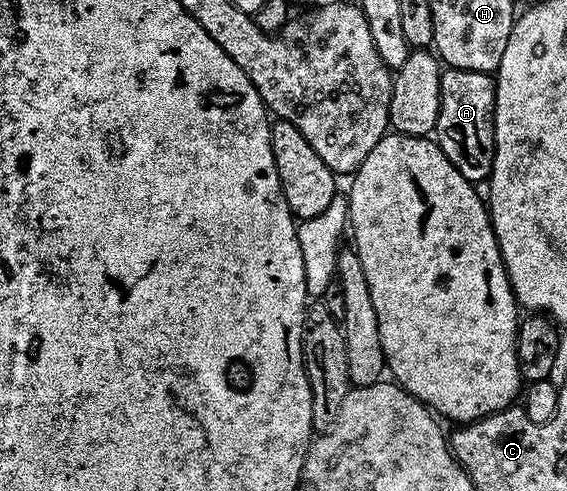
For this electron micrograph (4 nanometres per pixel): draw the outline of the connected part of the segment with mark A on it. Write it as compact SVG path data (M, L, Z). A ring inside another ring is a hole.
M443 69L440 80L440 112L434 125L433 137L444 156L452 160L456 172L469 182L476 183L489 179L494 163L494 88L496 82L489 74L467 70Z

